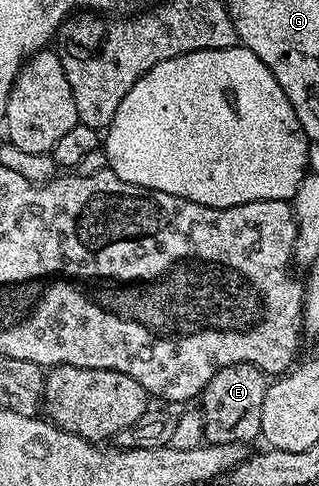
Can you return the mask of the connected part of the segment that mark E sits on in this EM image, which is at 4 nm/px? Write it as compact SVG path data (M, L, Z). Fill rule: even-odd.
M235 363L217 372L199 398L199 408L205 417L205 441L210 445L235 443L248 446L249 441L258 440L261 437L263 399L270 384L265 372L247 363Z

